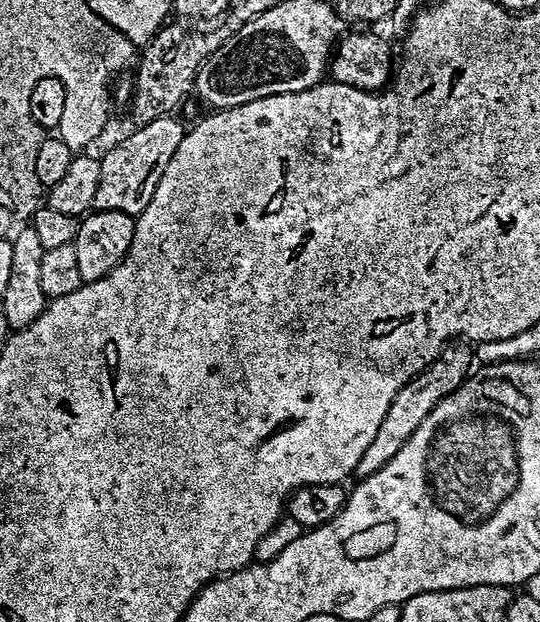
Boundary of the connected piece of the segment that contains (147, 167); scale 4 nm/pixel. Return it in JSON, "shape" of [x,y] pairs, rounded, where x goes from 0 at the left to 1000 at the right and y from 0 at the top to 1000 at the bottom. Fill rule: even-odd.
{"shape":[[[328,185],[280,191],[280,198],[256,201],[226,223],[219,233],[209,233],[194,248],[185,248],[187,293],[183,307],[176,310],[180,336],[198,339],[228,339],[257,346],[287,320],[287,301],[294,301],[294,288],[302,288],[302,275],[309,275],[309,262],[317,262],[317,249],[339,230],[346,201],[328,190]]]}

